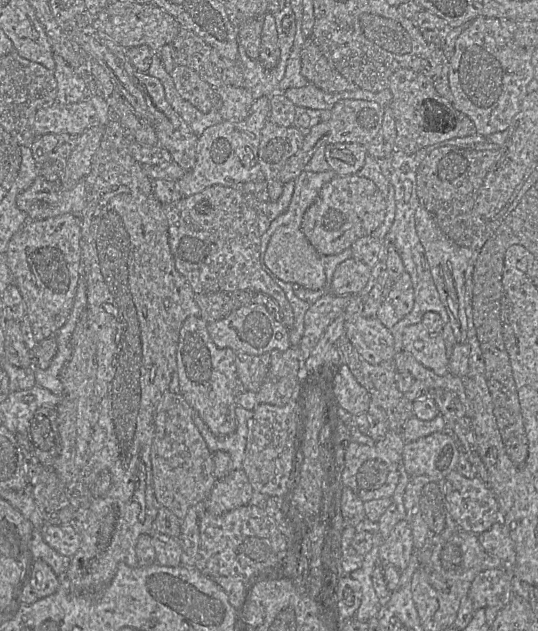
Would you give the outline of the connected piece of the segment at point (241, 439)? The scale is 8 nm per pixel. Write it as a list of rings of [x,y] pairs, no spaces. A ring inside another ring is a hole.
[[[235,403],[235,429],[227,436],[214,432],[201,416],[195,413],[195,422],[212,453],[224,454],[228,470],[243,468],[247,446],[247,430],[254,409]]]

